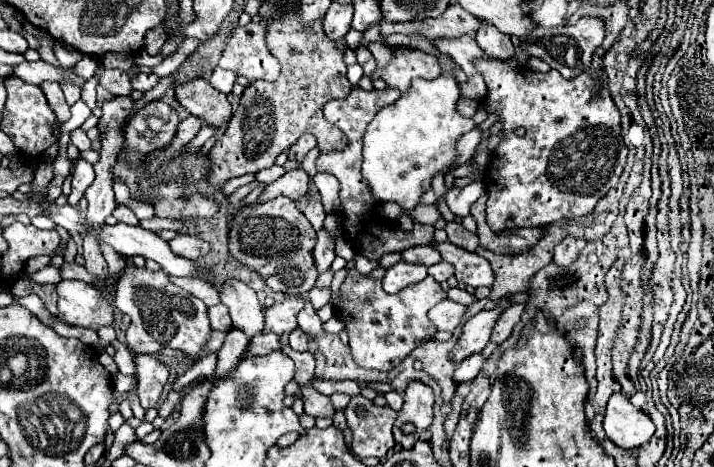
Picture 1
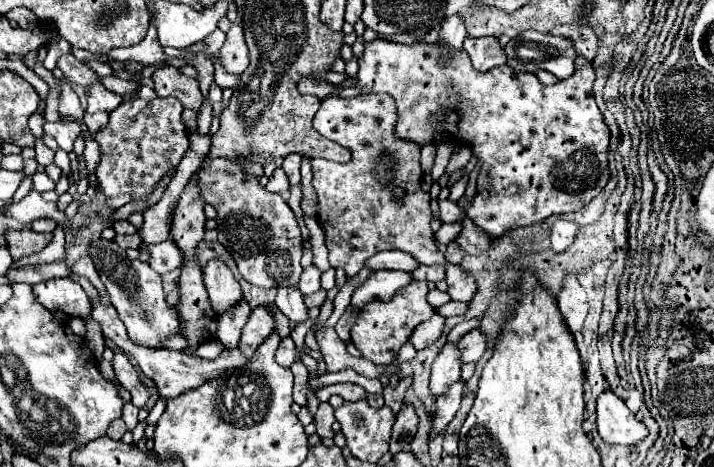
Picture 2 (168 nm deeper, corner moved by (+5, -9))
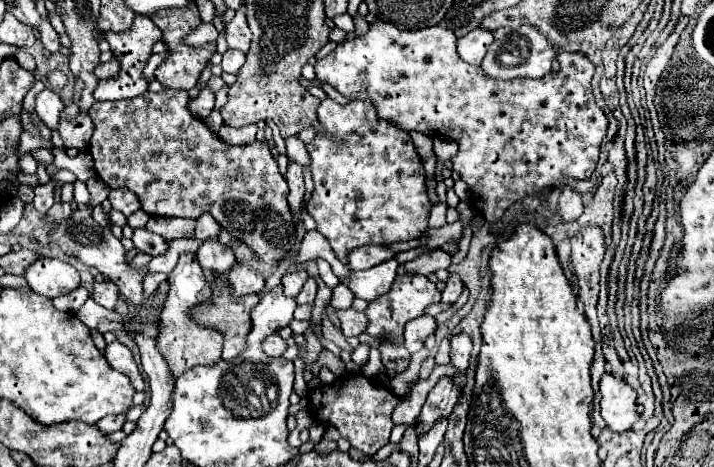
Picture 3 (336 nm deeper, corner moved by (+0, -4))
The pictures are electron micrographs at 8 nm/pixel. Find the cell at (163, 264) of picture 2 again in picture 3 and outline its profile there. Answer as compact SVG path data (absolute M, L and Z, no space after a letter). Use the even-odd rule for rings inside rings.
M136 229L132 241L134 241L134 247L136 247L136 249L140 249L142 253L148 253L148 255L152 255L152 257L164 255L164 253L168 251L166 239L162 239L162 237L156 235L156 233L150 233L150 231L146 231L146 229Z

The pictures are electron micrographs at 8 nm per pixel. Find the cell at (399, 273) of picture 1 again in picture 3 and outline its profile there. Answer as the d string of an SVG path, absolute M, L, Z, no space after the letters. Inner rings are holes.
M386 261L382 265L376 265L374 269L366 271L352 271L348 279L342 279L344 285L352 289L356 297L362 297L366 301L374 301L376 297L390 291L390 285L394 283L398 269L398 261Z

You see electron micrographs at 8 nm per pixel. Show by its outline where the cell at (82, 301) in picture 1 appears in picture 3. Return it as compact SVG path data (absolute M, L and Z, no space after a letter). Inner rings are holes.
M42 257L42 261L30 265L30 271L26 271L24 279L36 293L50 299L68 295L80 287L80 273L76 267L48 257Z

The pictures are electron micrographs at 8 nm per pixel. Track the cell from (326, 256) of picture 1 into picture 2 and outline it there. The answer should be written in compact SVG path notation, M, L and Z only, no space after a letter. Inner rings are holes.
M309 266L309 268L305 268L305 270L303 270L303 274L301 274L299 290L301 290L305 296L309 296L309 294L317 292L317 290L321 288L321 284L319 284L319 278L321 278L321 272L319 272L319 268L315 268L315 266Z

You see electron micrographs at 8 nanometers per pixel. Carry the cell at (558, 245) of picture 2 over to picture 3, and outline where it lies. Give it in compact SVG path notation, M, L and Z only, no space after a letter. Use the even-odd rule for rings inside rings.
M570 187L562 189L562 195L560 195L560 217L564 223L572 223L576 221L580 215L582 215L582 197L572 191Z

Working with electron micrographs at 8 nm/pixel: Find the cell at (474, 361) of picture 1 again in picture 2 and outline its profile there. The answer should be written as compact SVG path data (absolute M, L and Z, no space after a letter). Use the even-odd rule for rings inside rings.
M455 382L447 394L437 398L435 402L435 412L433 412L433 428L429 432L429 438L437 436L455 416L461 404L461 394L463 394L463 382Z

